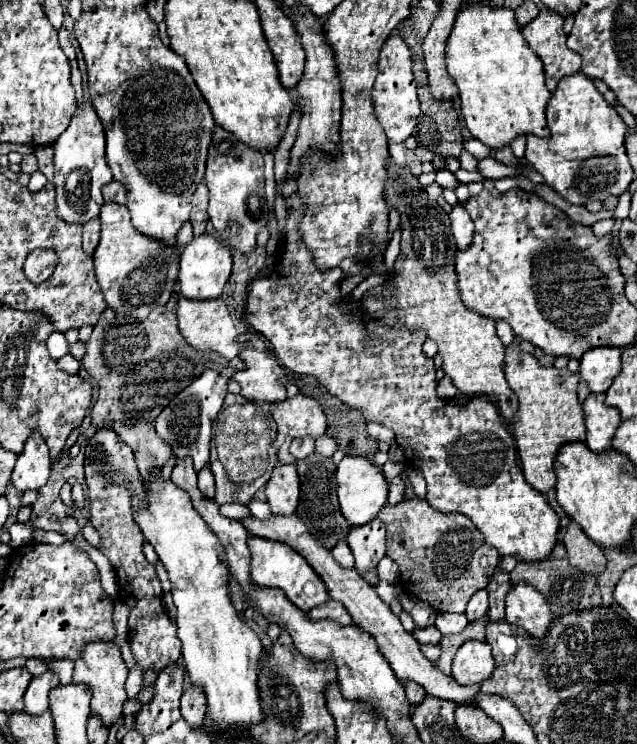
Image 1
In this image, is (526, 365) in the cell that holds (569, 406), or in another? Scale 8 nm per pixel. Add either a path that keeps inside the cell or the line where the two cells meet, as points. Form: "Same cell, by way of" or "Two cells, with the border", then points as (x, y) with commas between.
Same cell, by way of (549, 379)

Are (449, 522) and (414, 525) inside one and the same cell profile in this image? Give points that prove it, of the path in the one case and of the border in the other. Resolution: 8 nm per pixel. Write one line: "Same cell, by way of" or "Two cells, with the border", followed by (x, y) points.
Same cell, by way of (432, 527)

